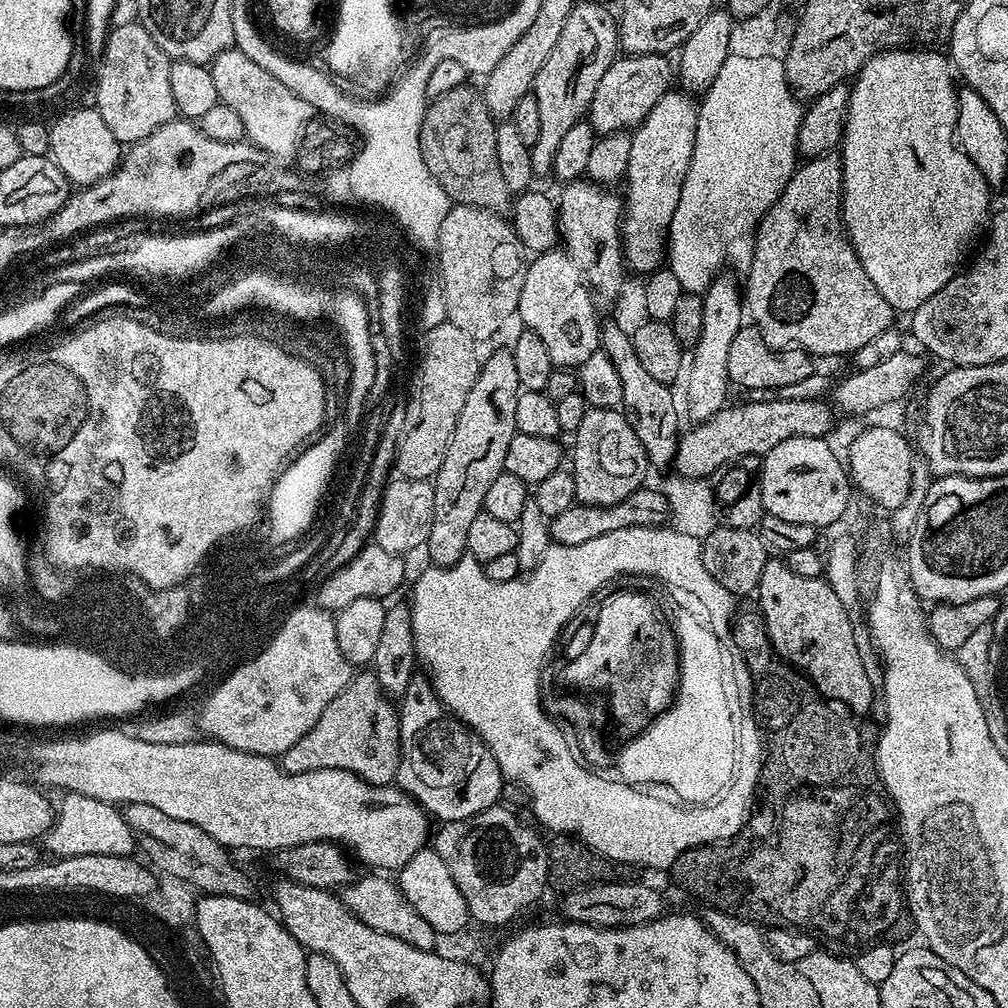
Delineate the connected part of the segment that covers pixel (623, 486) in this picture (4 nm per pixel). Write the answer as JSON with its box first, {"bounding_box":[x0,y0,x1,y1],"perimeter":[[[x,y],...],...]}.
{"bounding_box":[572,407,649,506],"perimeter":[[[589,407],[582,426],[574,433],[572,465],[577,504],[590,506],[614,506],[630,494],[634,494],[644,483],[644,471],[649,471],[648,456],[644,453],[634,426],[624,417],[620,408]]]}

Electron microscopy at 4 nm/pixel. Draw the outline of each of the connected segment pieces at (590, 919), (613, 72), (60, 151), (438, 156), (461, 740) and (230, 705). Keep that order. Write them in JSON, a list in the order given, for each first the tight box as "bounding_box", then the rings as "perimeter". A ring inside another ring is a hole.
[{"bounding_box":[560,879,665,930],"perimeter":[[[635,879],[615,880],[609,884],[591,884],[574,888],[563,893],[564,901],[560,912],[565,921],[573,924],[588,924],[597,930],[602,928],[633,928],[639,924],[648,924],[651,920],[665,915],[664,896],[648,884],[635,884]]]},{"bounding_box":[587,54,674,134],"perimeter":[[[642,54],[641,56],[621,55],[613,60],[610,70],[602,74],[598,90],[588,107],[587,123],[598,134],[623,132],[635,129],[654,110],[658,98],[662,98],[674,84],[674,64],[664,54]],[[673,80],[673,84],[672,84]]]},{"bounding_box":[49,107,122,186],"perimeter":[[[95,107],[76,108],[55,117],[49,127],[50,159],[59,166],[69,185],[87,186],[112,175],[122,159],[122,145],[116,141]]]},{"bounding_box":[420,84,512,215],"perimeter":[[[463,84],[442,94],[426,107],[420,127],[420,149],[426,168],[455,204],[478,206],[479,209],[507,215],[512,208],[512,193],[503,177],[498,161],[496,120],[485,104],[483,93],[470,84]]]},{"bounding_box":[398,674,506,821],"perimeter":[[[417,674],[412,677],[410,686],[406,686],[406,694],[399,697],[398,711],[400,714],[400,755],[406,761],[406,768],[416,775],[416,780],[424,788],[412,789],[408,780],[401,779],[400,791],[410,793],[413,800],[424,809],[429,817],[437,821],[465,820],[482,810],[493,807],[506,785],[506,777],[500,771],[494,754],[484,744],[483,738],[475,730],[457,720],[455,716],[446,714],[446,709],[436,696],[436,690],[427,675]]]},{"bounding_box":[198,606,354,758],"perimeter":[[[311,606],[312,608],[300,607],[293,607],[288,612],[289,622],[287,627],[284,627],[284,631],[280,632],[280,636],[276,638],[275,642],[266,645],[262,652],[254,656],[252,660],[245,660],[239,666],[233,667],[224,676],[219,689],[207,695],[208,701],[201,706],[200,716],[198,715],[198,728],[203,735],[204,732],[208,735],[205,737],[209,741],[225,744],[228,748],[233,748],[239,752],[249,752],[250,754],[271,756],[273,758],[283,757],[284,752],[290,750],[290,746],[294,746],[294,742],[298,742],[298,738],[302,738],[302,734],[306,734],[310,730],[310,726],[314,726],[314,722],[318,722],[318,718],[322,718],[322,710],[326,710],[326,706],[330,706],[330,702],[334,702],[334,698],[338,698],[338,694],[342,694],[344,687],[350,683],[354,675],[354,666],[344,657],[342,650],[338,650],[335,615],[319,606]]]}]

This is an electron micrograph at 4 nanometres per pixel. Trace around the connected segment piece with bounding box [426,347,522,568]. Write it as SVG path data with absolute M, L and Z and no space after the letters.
M507 347L483 357L466 406L462 406L462 414L458 414L446 458L442 458L442 466L434 477L434 522L430 522L426 553L435 567L457 564L468 551L466 533L470 522L482 511L487 488L504 472L506 446L510 446L510 438L517 434L514 409L521 390L518 370Z

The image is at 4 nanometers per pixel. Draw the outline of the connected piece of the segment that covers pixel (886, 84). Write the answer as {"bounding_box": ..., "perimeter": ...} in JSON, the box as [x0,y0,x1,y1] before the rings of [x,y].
{"bounding_box":[838,46,990,314],"perimeter":[[[909,46],[907,48],[893,48],[883,52],[876,53],[871,56],[864,65],[861,66],[860,71],[856,73],[854,79],[850,84],[850,91],[848,93],[848,117],[844,123],[844,139],[838,145],[838,155],[840,157],[840,165],[842,166],[842,198],[840,199],[840,215],[844,217],[844,231],[848,233],[848,238],[852,242],[852,248],[858,254],[858,258],[862,262],[862,267],[869,274],[870,279],[877,286],[878,291],[882,294],[883,298],[889,302],[890,306],[895,309],[897,313],[911,314],[916,311],[918,306],[922,306],[922,302],[926,302],[926,298],[934,298],[934,294],[938,294],[938,290],[942,290],[942,286],[946,286],[946,282],[950,282],[955,278],[957,272],[961,271],[962,264],[959,260],[963,258],[968,252],[968,247],[976,240],[976,235],[985,231],[986,225],[990,220],[990,211],[988,212],[988,195],[990,189],[986,178],[982,178],[982,174],[978,174],[978,170],[974,166],[974,162],[969,160],[965,152],[960,151],[957,141],[954,139],[956,134],[956,119],[958,118],[958,102],[956,101],[956,93],[958,91],[957,81],[954,79],[953,69],[950,67],[949,61],[944,60],[936,53],[936,50],[921,50],[916,46]]]}

